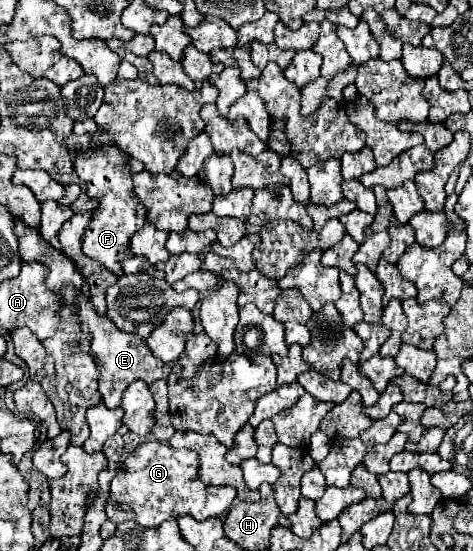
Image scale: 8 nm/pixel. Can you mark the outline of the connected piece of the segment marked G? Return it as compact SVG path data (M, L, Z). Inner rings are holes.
M145 442L131 452L115 478L111 480L111 496L107 502L107 516L111 522L121 524L127 520L139 526L161 526L169 518L189 514L197 520L221 516L235 500L233 486L207 486L197 474L197 454L191 450L173 450L163 442Z

